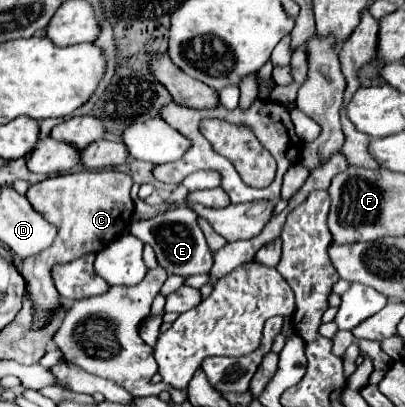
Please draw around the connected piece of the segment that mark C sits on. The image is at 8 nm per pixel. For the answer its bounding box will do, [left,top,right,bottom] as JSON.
[20,170,134,328]

